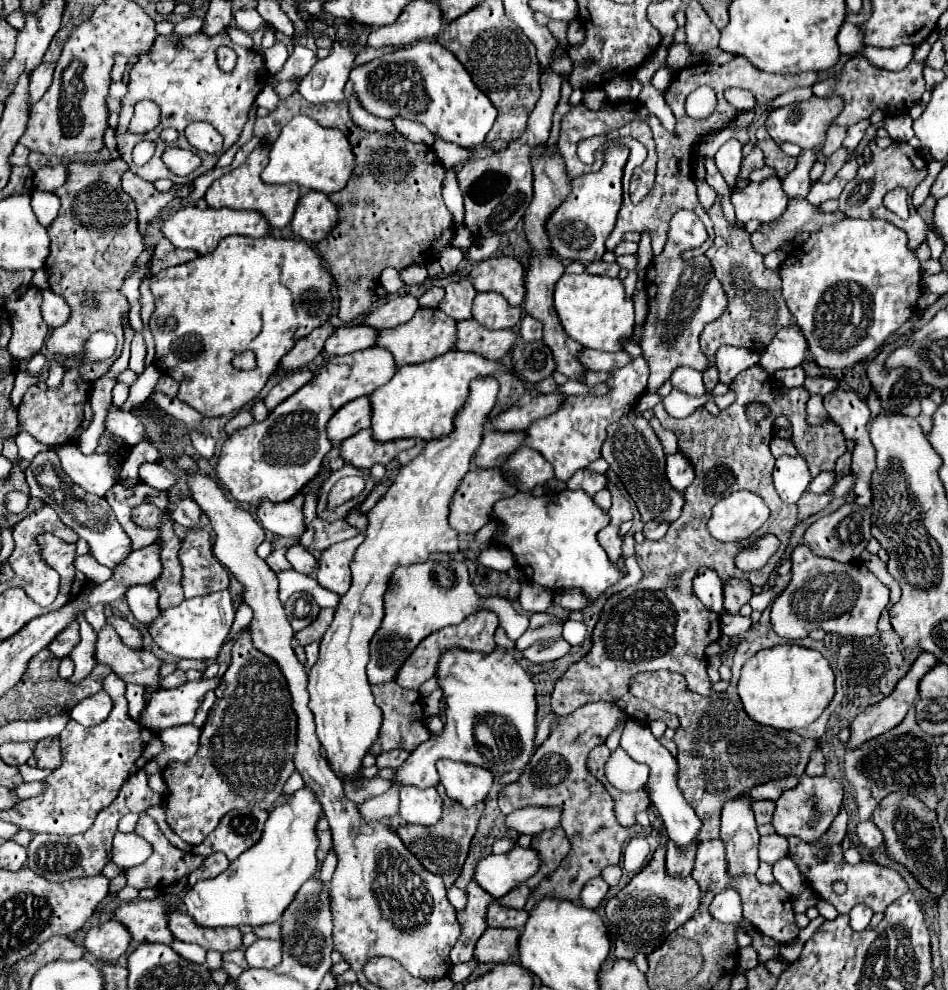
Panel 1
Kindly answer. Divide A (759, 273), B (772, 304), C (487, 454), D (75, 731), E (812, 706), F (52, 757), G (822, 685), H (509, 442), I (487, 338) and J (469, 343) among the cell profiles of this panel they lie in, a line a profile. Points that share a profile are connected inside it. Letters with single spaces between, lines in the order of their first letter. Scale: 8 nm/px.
A B
C H
D
E G
F
I J

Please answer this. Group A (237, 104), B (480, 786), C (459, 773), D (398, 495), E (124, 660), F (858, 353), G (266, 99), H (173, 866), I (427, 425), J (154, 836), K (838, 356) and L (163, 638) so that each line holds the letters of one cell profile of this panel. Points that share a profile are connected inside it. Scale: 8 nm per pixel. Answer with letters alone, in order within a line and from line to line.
A
B C
D
E
F K
G
H J
I
L

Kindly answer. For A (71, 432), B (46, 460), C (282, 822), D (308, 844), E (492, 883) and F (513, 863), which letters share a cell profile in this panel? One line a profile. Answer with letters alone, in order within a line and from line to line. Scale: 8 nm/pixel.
A
B
C D
E F

